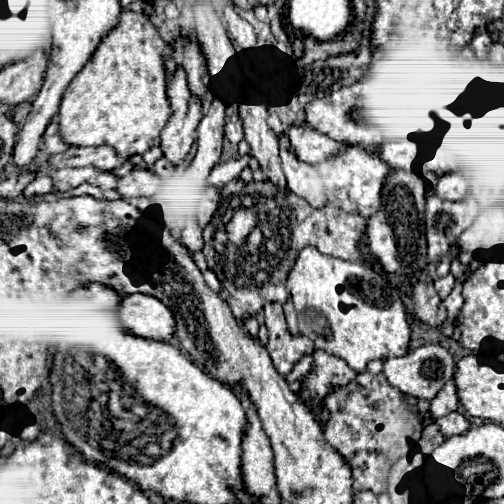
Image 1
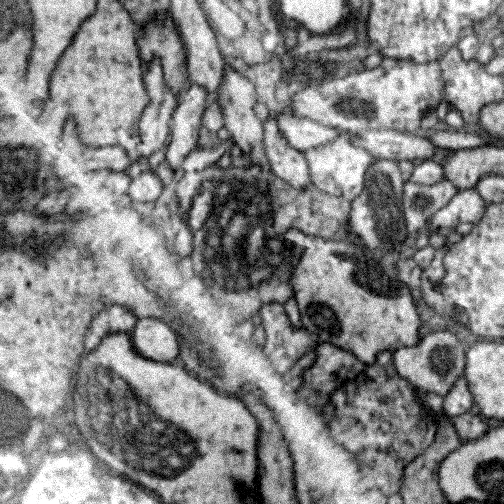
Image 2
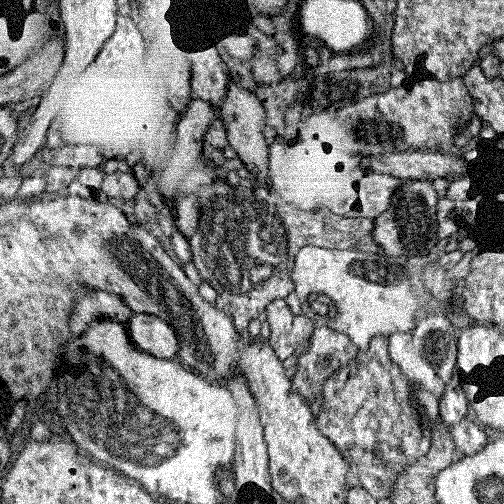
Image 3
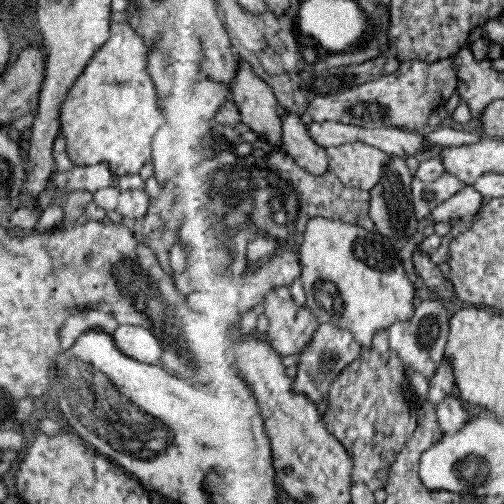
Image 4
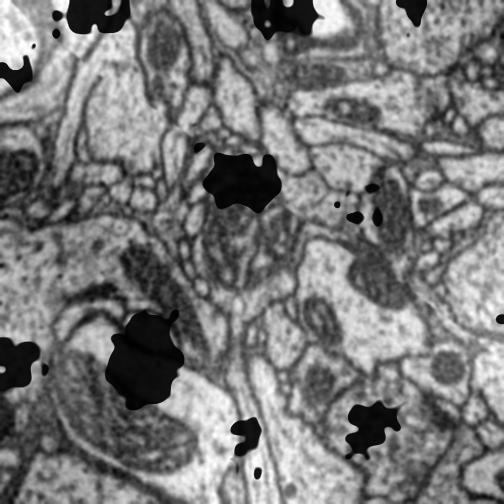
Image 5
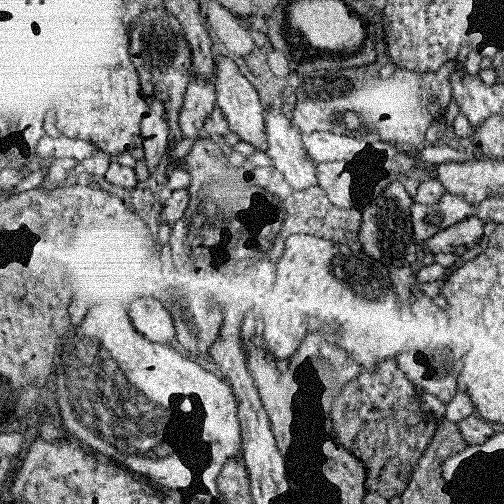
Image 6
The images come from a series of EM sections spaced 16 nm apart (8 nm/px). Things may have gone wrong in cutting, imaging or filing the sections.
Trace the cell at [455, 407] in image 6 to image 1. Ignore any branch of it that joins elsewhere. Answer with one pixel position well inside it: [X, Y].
[445, 403]

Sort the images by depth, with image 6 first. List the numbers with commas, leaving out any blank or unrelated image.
6, 5, 4, 3, 2, 1

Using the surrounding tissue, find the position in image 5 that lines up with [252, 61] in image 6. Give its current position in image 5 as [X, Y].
[248, 55]

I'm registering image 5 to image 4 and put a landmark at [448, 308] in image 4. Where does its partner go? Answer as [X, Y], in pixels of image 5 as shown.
[468, 349]

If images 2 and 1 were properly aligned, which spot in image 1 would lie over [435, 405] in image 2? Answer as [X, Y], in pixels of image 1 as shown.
[423, 408]

